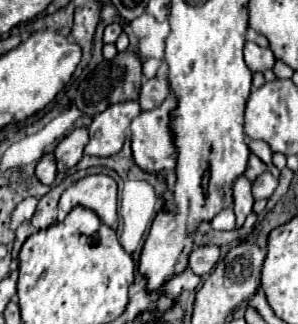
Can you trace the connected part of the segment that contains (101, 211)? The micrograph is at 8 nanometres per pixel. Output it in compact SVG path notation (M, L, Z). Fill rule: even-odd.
M87 175L67 187L59 199L61 217L77 205L95 211L107 227L117 229L117 183L113 177Z

